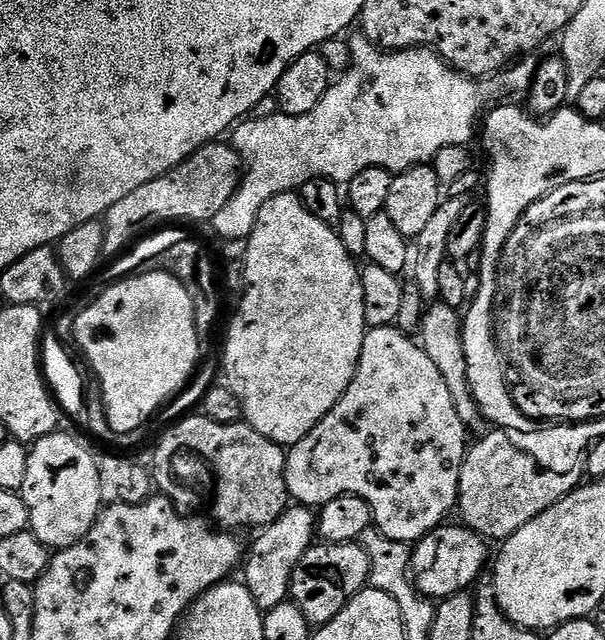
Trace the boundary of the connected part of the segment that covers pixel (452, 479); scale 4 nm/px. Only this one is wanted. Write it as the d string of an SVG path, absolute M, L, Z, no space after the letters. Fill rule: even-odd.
M398 325L370 327L361 344L361 360L357 364L357 372L353 376L349 388L345 388L341 400L337 400L337 404L333 404L331 411L296 446L287 450L287 463L285 464L287 493L298 505L312 508L329 504L329 500L337 500L342 494L352 494L369 504L374 525L382 534L389 536L389 540L408 544L420 542L429 531L444 525L448 521L447 513L450 510L452 513L456 509L461 484L461 468L464 460L467 459L469 449L467 430L469 430L468 423L463 422L461 416L457 416L453 396L449 396L449 387L445 385L445 376L441 376L441 372L437 372L437 364L433 364L433 360L429 360L422 345L412 335L403 333Z

